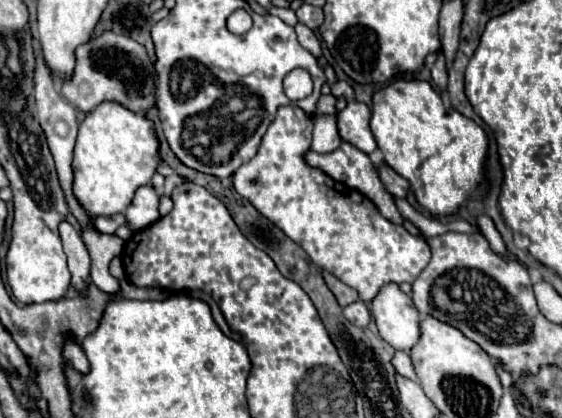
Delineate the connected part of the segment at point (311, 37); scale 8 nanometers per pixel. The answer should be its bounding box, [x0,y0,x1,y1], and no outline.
[295,24,321,58]

